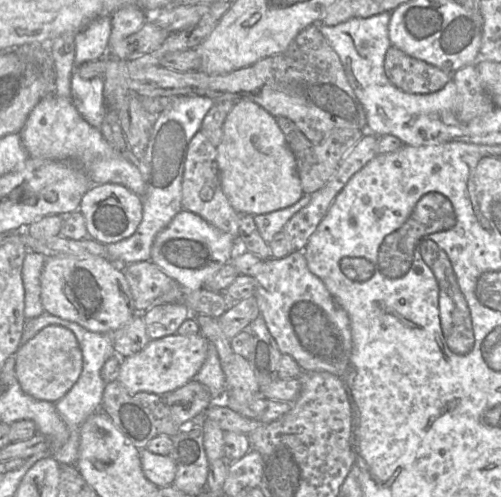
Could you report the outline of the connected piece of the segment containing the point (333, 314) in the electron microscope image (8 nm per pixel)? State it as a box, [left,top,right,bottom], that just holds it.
[254,251,353,377]

